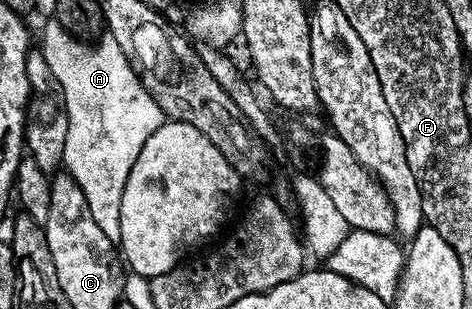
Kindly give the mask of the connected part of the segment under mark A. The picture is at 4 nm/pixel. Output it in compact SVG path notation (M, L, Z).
M55 19L45 20L43 24L44 42L38 45L38 49L43 53L54 78L62 85L66 115L69 116L63 168L82 189L86 204L99 229L112 242L119 242L122 231L122 191L126 191L130 167L134 167L134 159L138 159L138 151L142 151L146 139L150 139L150 135L154 135L154 131L164 125L164 112L162 107L158 107L158 103L154 103L150 91L146 91L141 81L133 80L133 85L128 82L128 77L136 77L136 66L129 61L122 47L118 47L118 39L104 35L99 38L101 41L97 45L87 45L87 40L72 34Z

